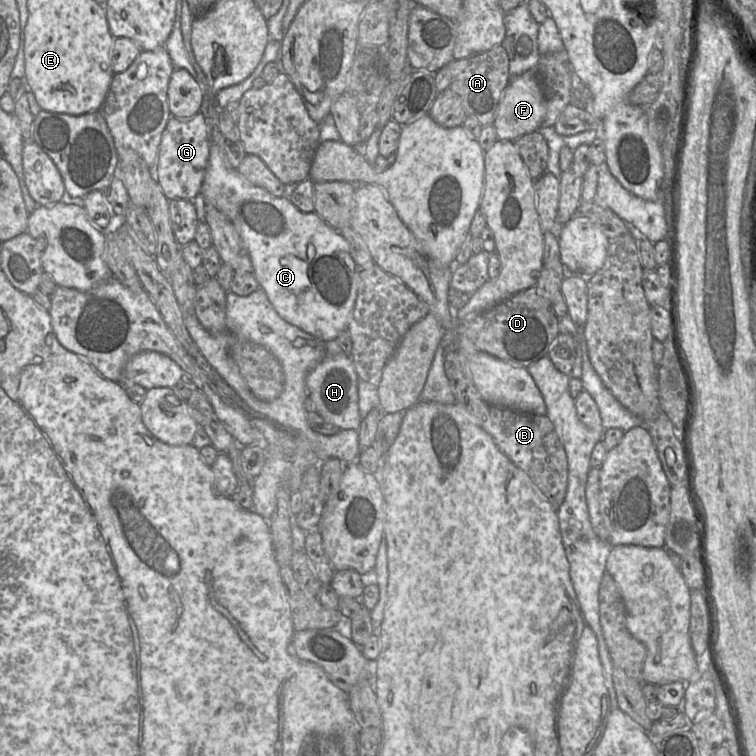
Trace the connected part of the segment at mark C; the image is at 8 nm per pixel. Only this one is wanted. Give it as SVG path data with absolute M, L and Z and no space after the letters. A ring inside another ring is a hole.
M216 122L210 125L210 154L198 203L206 202L224 213L234 224L249 254L253 274L277 312L287 323L323 341L337 339L347 329L360 284L360 267L356 264L348 241L316 212L299 210L286 197L275 197L251 184L236 169L230 168L220 147L222 133Z

